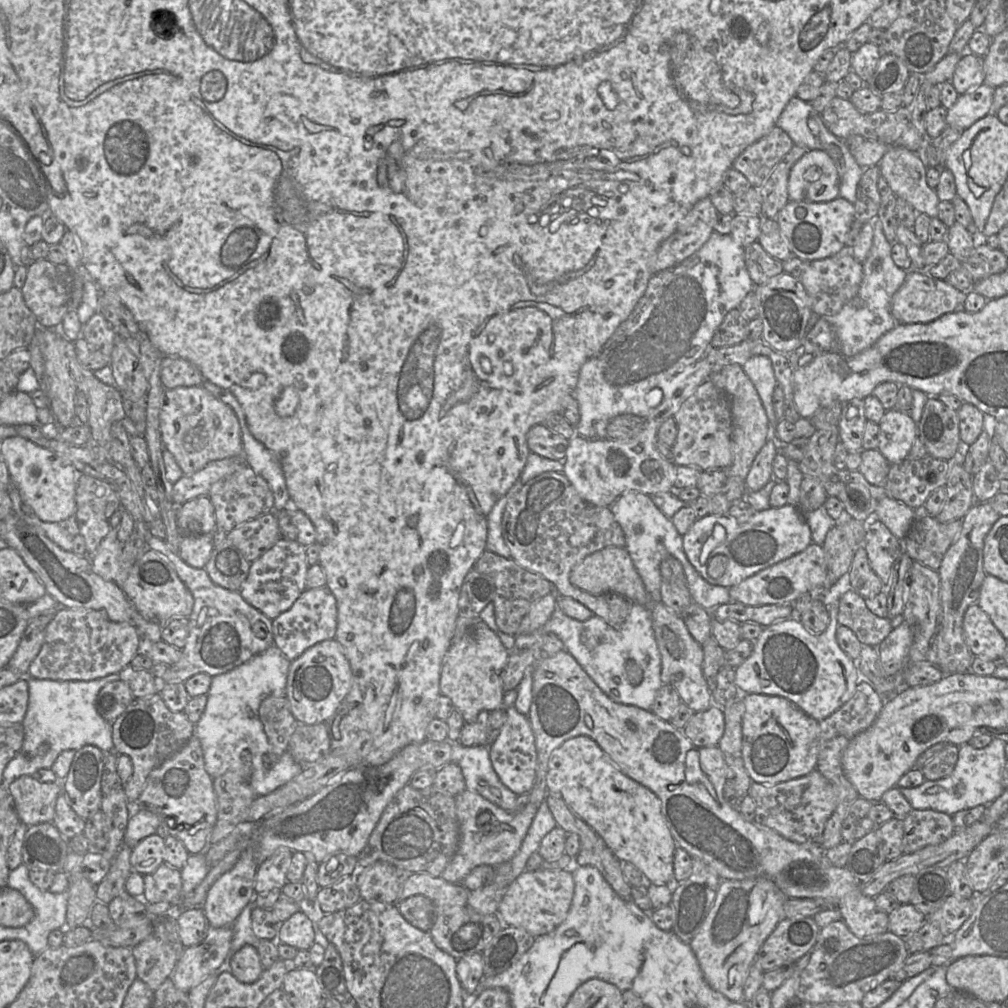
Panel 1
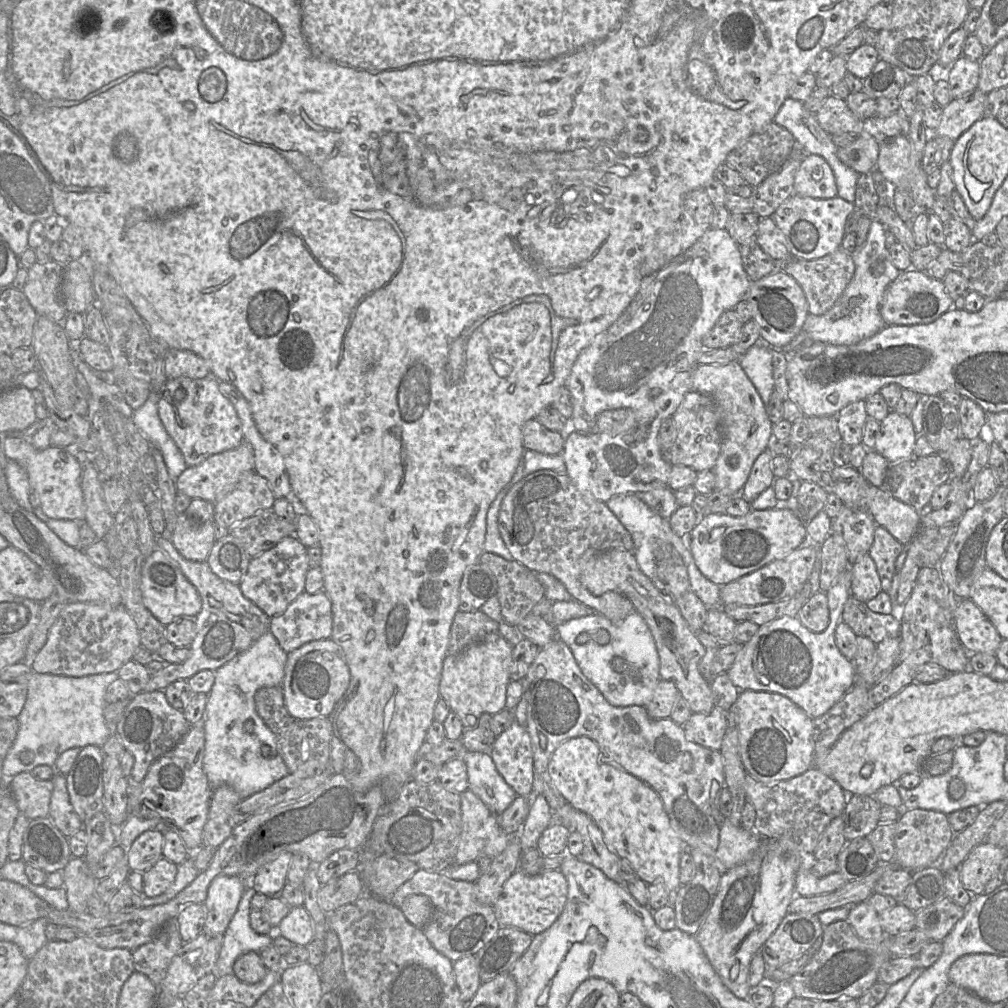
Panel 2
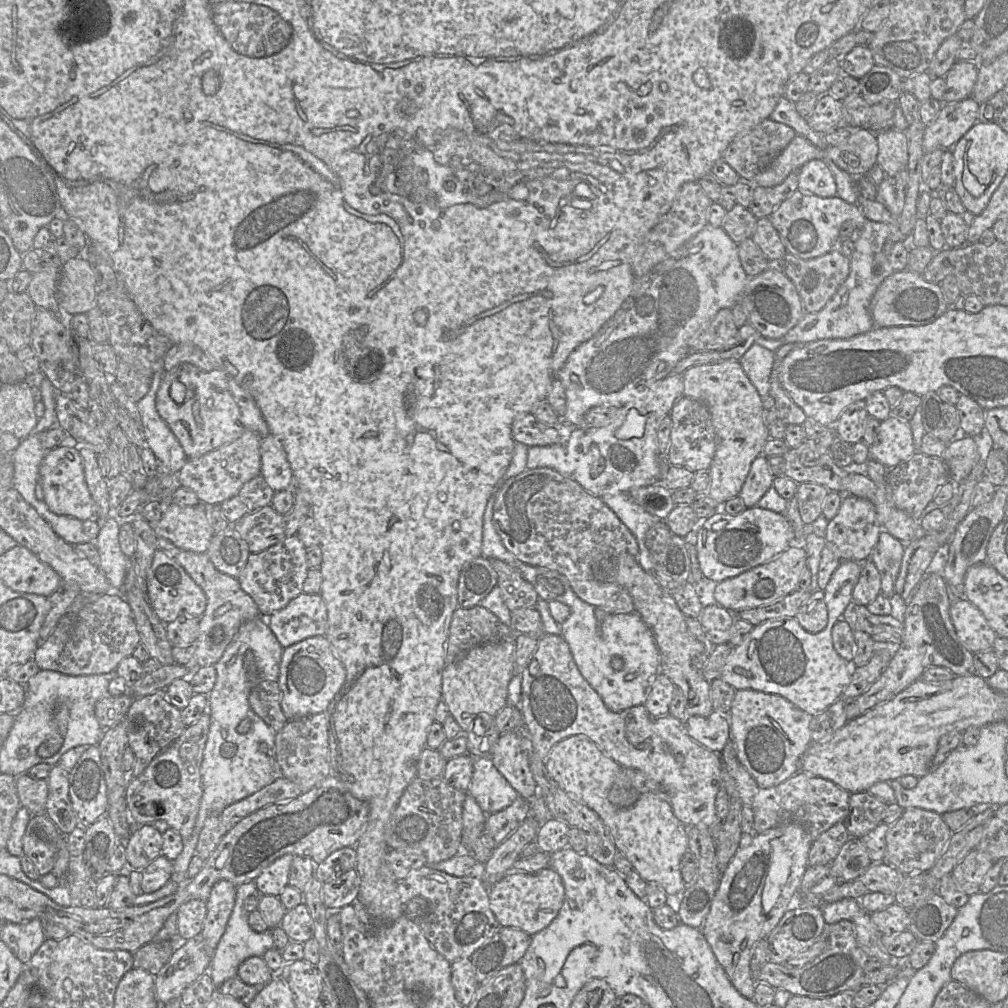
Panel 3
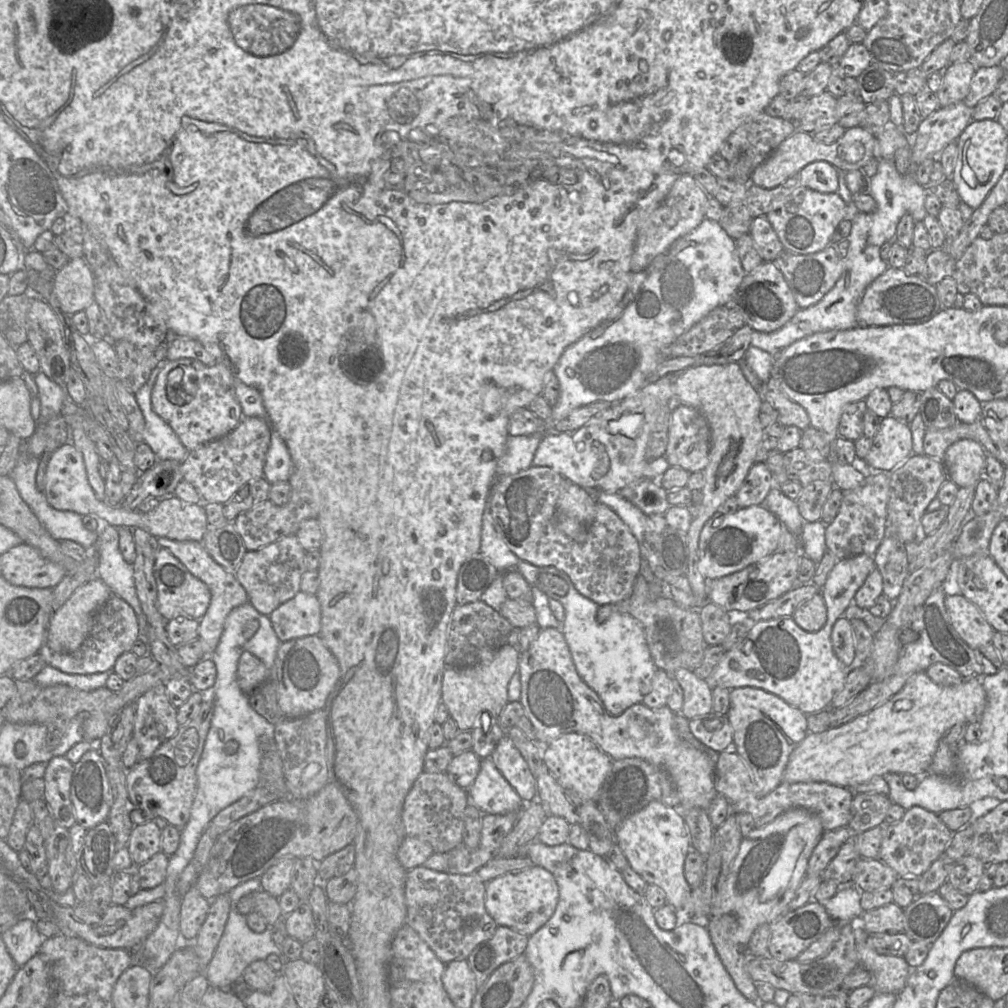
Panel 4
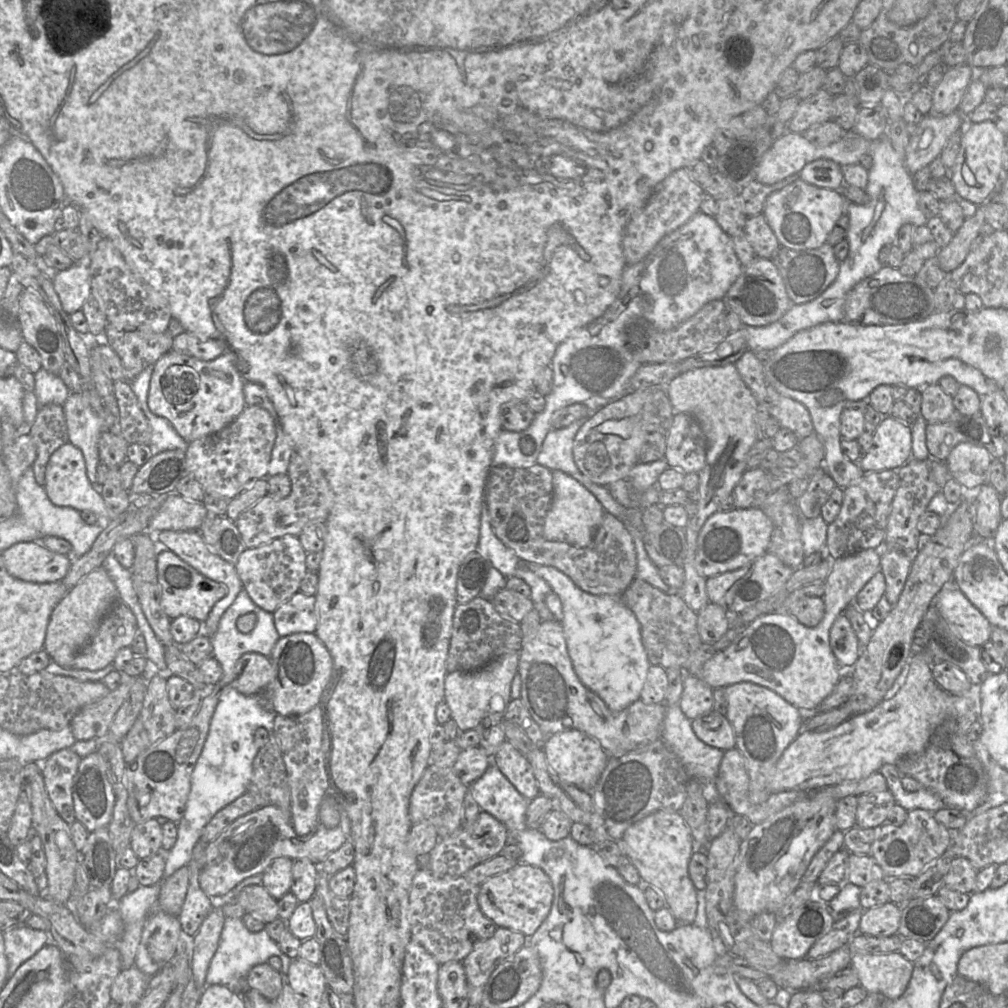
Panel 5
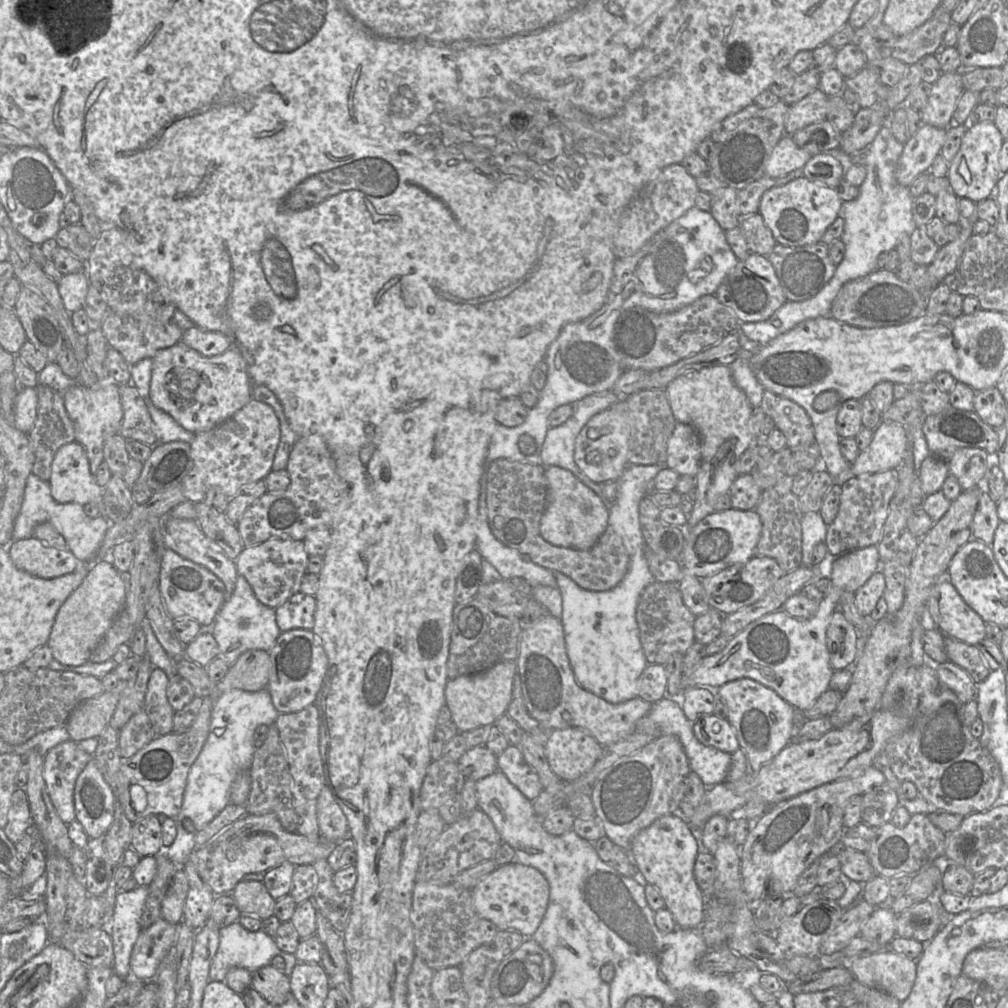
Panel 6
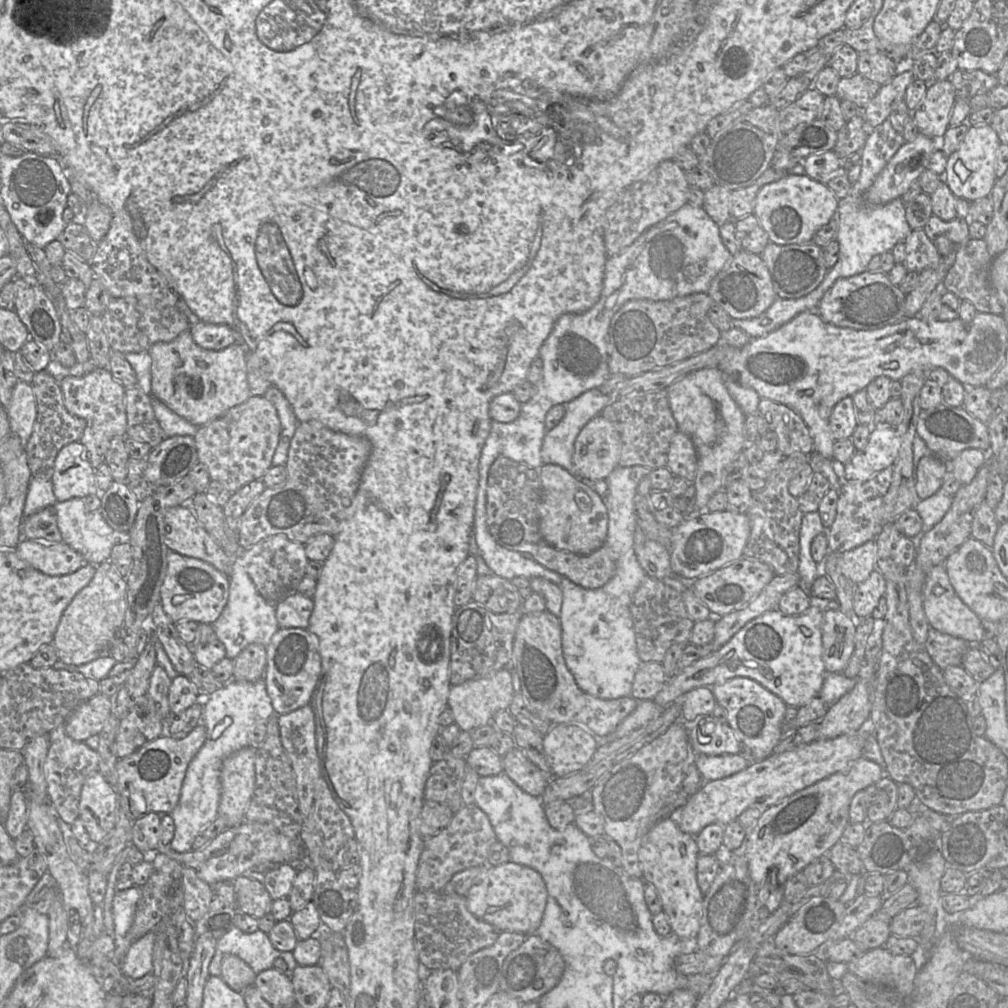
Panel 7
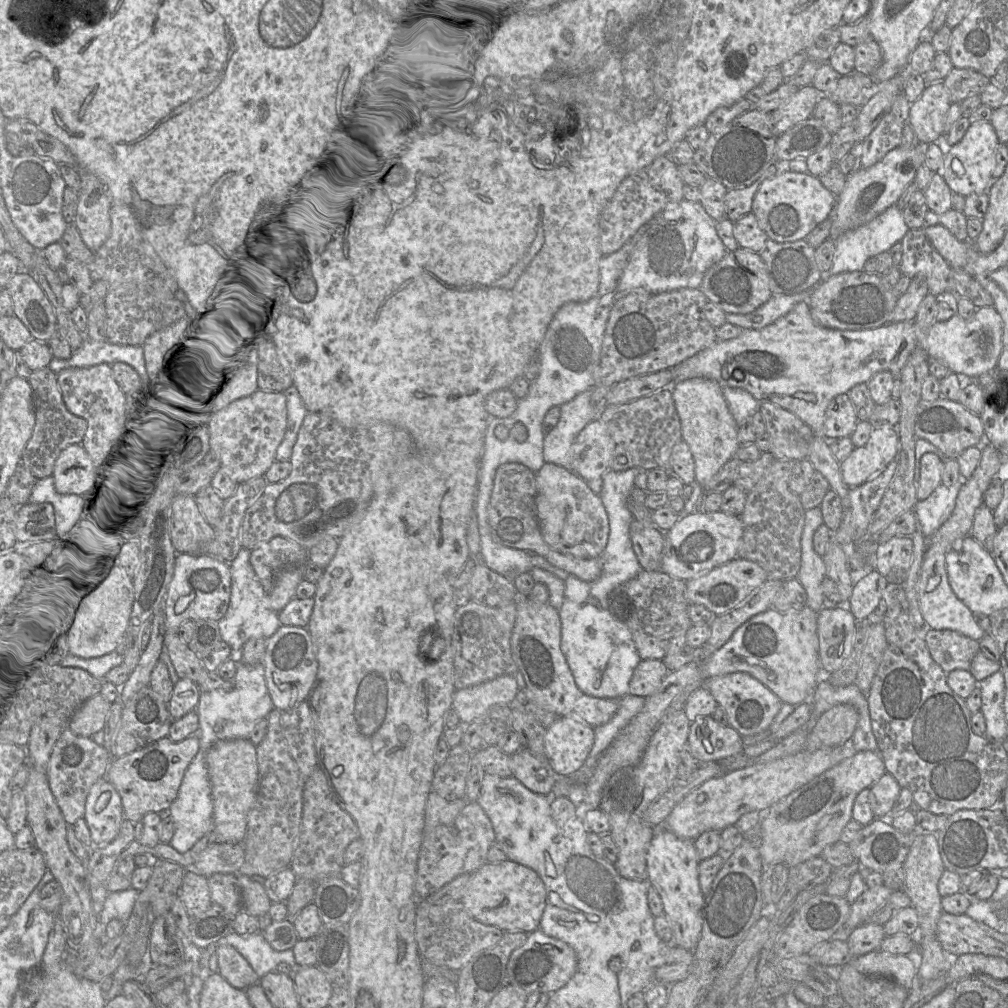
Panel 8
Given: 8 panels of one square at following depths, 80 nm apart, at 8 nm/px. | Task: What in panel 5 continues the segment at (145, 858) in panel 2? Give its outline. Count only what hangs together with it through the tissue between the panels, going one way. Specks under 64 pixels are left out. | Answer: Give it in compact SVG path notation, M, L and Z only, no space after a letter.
M152 818L134 825L130 848L140 860L145 859L162 852L162 839L162 826Z

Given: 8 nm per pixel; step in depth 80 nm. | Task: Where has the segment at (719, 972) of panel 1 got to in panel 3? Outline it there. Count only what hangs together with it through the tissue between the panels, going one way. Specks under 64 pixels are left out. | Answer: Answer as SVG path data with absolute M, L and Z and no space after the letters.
M783 824L755 834L748 846L737 849L720 877L701 931L732 985L747 999L753 999L756 984L750 971L752 948L758 940L767 938L787 910L801 906L798 890L808 867L808 853L812 842L810 835L798 824Z

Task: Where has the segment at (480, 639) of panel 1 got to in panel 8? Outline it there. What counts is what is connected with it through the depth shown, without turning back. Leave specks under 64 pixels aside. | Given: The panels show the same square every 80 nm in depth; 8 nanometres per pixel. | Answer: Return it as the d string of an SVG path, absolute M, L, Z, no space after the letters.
M500 676L472 687L456 690L453 694L452 709L457 713L460 723L485 722L493 705L510 705L518 690L514 676Z

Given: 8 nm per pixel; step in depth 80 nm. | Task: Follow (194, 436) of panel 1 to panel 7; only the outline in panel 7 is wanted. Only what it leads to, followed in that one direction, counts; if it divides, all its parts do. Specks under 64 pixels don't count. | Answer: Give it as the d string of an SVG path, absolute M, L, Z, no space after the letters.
M189 330L170 342L157 342L149 350L152 357L152 393L170 410L201 427L219 418L250 396L247 381L246 349L235 343L220 351L198 346Z

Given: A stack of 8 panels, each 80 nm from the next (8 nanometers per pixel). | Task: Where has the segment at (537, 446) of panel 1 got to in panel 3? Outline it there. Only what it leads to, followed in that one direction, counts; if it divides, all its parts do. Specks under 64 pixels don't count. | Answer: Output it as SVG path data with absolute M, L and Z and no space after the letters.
M531 413L518 416L512 424L512 436L516 442L532 446L559 444L561 437L557 426L538 421Z

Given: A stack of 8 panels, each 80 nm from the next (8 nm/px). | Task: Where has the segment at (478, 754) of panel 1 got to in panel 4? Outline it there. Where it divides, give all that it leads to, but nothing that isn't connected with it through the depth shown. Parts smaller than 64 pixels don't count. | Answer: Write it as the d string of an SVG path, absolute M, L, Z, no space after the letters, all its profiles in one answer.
M491 758L481 759L480 771L467 791L470 801L483 815L522 811L526 804Z

